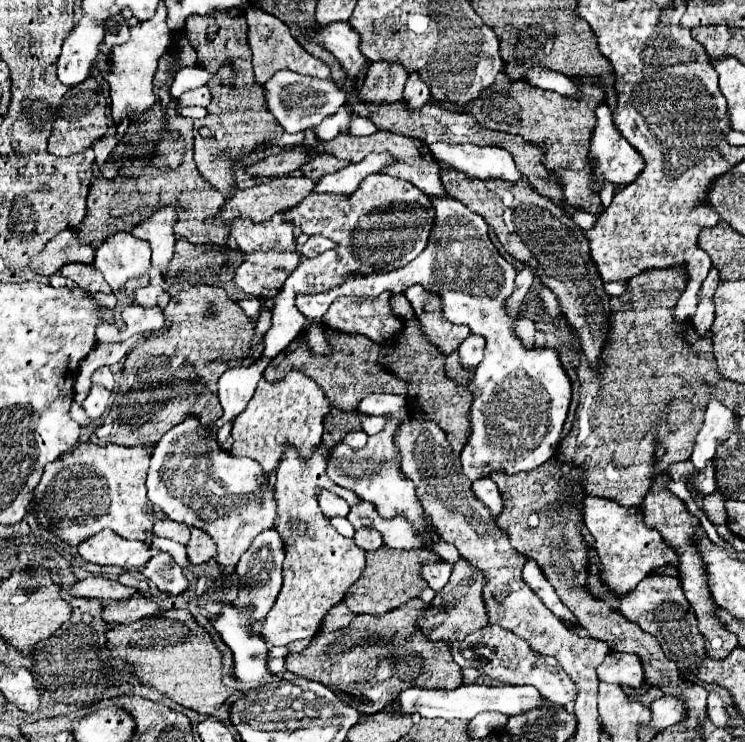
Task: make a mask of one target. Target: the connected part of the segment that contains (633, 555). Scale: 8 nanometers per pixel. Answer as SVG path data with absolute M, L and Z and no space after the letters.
M585 497L583 523L593 539L591 549L599 559L599 579L617 599L633 591L647 575L651 575L651 571L663 565L679 567L677 553L663 541L655 527L645 523L641 507L623 507L611 499Z

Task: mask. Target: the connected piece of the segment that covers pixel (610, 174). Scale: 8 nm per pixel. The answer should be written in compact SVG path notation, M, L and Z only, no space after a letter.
M601 103L595 109L595 117L597 117L597 123L593 127L593 137L591 137L589 153L587 153L587 163L591 167L591 183L589 183L589 189L591 189L591 193L599 195L603 191L603 185L605 183L613 183L615 189L631 185L637 179L637 175L643 171L645 161L639 155L639 151L635 151L627 143L627 139L623 139L623 135L619 133L619 129L615 127L615 123L611 121L611 109L605 103Z

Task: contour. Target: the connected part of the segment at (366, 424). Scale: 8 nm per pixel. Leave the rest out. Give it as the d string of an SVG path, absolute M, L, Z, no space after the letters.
M365 417L361 421L361 431L367 433L367 435L377 433L381 427L383 427L383 417Z

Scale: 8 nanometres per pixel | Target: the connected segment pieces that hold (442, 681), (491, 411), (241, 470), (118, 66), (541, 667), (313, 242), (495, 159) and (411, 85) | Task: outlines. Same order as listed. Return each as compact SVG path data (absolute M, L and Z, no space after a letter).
M415 597L379 619L373 615L355 615L349 627L315 635L301 653L287 655L285 669L299 677L323 683L343 699L345 705L367 715L383 709L391 695L399 695L399 691L411 685L455 689L461 685L461 667L453 661L451 651L439 651L435 643L427 641L425 635L419 635L415 617L419 617L423 607L427 605Z
M453 197L429 199L435 209L435 223L425 251L411 263L389 273L347 279L347 283L321 295L297 295L295 305L305 317L323 317L341 295L375 297L385 291L399 295L419 283L425 291L441 297L441 309L447 321L467 325L471 333L487 339L485 357L475 367L473 381L469 383L473 403L469 409L469 437L463 447L463 473L475 481L475 495L497 517L503 511L503 499L489 475L493 471L507 471L507 475L531 471L555 455L571 403L571 383L555 349L525 349L515 337L511 329L513 317L503 307L505 299L513 293L515 269L493 247L485 219L473 211L465 211Z
M189 417L183 423L169 429L157 443L151 467L147 475L147 497L153 505L161 507L163 513L177 521L185 523L189 527L203 529L217 545L217 553L213 555L215 563L219 567L235 567L239 563L239 557L247 551L251 541L265 529L273 527L275 521L275 499L273 489L267 485L257 483L259 477L259 465L253 463L253 459L247 457L231 457L231 453L217 447L217 441L213 435L199 435L199 421Z
M163 1L159 3L159 11L151 21L143 21L135 27L131 27L131 39L123 45L115 45L111 49L109 67L103 71L105 81L109 83L109 95L111 95L111 115L115 125L123 121L135 121L139 115L147 113L159 99L153 93L153 77L159 65L159 59L171 51L171 31L167 27L167 9L163 7Z
M487 625L467 635L467 639L463 639L461 653L471 667L483 671L491 679L497 679L509 685L533 685L539 689L539 693L547 701L555 705L567 707L577 699L577 685L571 679L567 679L567 673L555 663L555 659L531 651L527 643L523 643L523 639L519 639L517 635L511 635L511 631L501 631L501 627Z
M313 235L313 237L309 237L309 241L301 247L301 253L303 253L305 257L317 257L317 255L321 255L321 253L325 253L327 249L333 249L333 247L335 247L335 243L331 243L331 239L321 237L321 235Z
M435 143L431 153L439 163L449 163L471 177L503 179L509 183L521 181L521 173L517 171L511 155L499 147Z
M409 75L401 101L409 109L421 109L423 105L427 105L431 101L431 95L427 91L427 85L419 79L419 75Z

